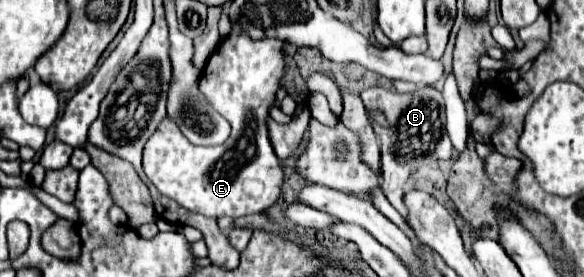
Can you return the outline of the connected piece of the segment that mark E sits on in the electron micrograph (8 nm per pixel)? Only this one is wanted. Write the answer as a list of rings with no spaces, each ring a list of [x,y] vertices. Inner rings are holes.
[[[231,20],[229,38],[211,54],[201,76],[201,92],[231,124],[231,136],[219,146],[195,146],[165,118],[143,150],[143,170],[157,190],[177,200],[187,210],[211,218],[239,218],[275,204],[281,196],[283,166],[273,152],[267,118],[285,72],[283,40],[253,40]]]

